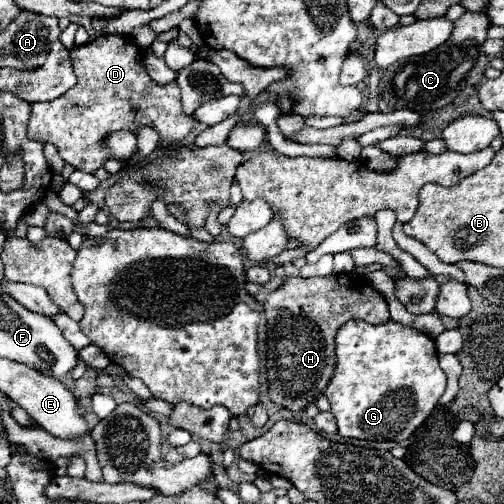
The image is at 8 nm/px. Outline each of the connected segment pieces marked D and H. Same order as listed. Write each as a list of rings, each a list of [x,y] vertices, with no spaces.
[[[102,34],[86,46],[72,48],[70,56],[78,82],[52,102],[32,104],[30,136],[42,144],[54,144],[60,158],[74,168],[82,172],[96,172],[102,168],[108,160],[108,146],[104,140],[118,130],[138,132],[150,126],[158,132],[162,148],[180,146],[194,130],[194,118],[184,114],[176,82],[158,86],[146,74],[144,52],[132,38]]]
[[[330,274],[324,278],[286,278],[280,288],[270,292],[264,300],[264,316],[268,320],[268,356],[266,356],[266,374],[270,380],[270,400],[278,406],[284,406],[292,412],[300,412],[310,404],[328,384],[328,376],[332,376],[332,360],[334,356],[334,334],[340,324],[348,318],[360,318],[370,324],[382,324],[388,320],[388,304],[380,292],[376,292],[364,276],[356,274]]]

